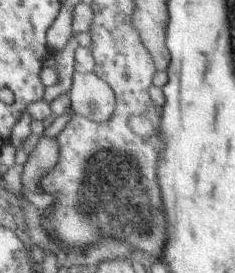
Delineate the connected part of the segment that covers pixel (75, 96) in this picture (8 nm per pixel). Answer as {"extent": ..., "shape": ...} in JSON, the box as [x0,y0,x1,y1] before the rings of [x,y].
{"extent":[69,70,117,124],"shape":[[[75,70],[69,97],[74,114],[87,117],[99,124],[109,122],[117,111],[115,91],[94,71]]]}

